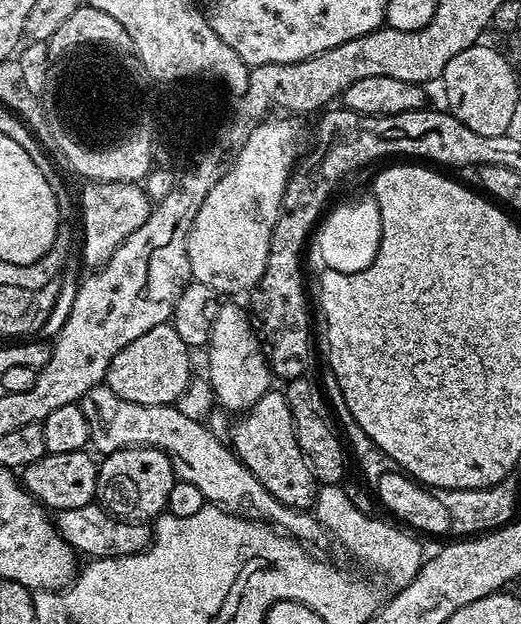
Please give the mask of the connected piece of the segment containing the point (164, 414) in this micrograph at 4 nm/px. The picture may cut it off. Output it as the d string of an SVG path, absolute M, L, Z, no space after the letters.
M106 385L87 391L81 397L79 405L82 413L86 413L86 421L90 421L91 446L96 446L101 456L127 447L156 447L166 453L166 457L170 457L170 465L177 480L196 486L209 504L239 513L246 519L263 521L295 539L297 543L313 545L323 537L324 531L320 528L319 521L311 515L311 510L282 505L282 501L271 495L262 481L258 481L258 477L246 469L235 451L226 446L225 440L223 443L207 427L207 422L186 417L186 413L170 403L138 405L134 401L126 401Z

